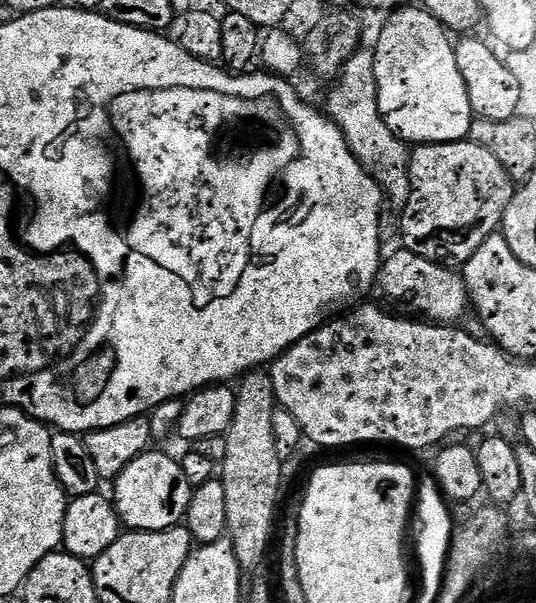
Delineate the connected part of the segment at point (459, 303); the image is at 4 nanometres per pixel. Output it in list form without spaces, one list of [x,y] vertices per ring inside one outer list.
[[[403,248],[397,249],[397,254],[392,254],[383,259],[378,279],[378,290],[381,290],[396,306],[401,306],[401,311],[415,316],[420,320],[427,320],[433,324],[456,324],[464,313],[469,313],[470,299],[468,289],[464,287],[463,277],[455,269],[439,266],[422,256],[412,254]]]

